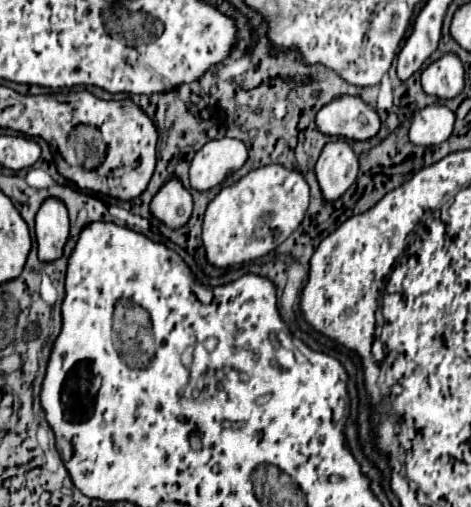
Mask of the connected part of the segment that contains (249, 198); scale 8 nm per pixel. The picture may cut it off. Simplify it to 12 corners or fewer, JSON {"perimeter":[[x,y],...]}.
{"perimeter":[[280,164],[224,186],[204,214],[208,262],[266,256],[308,208]]}

